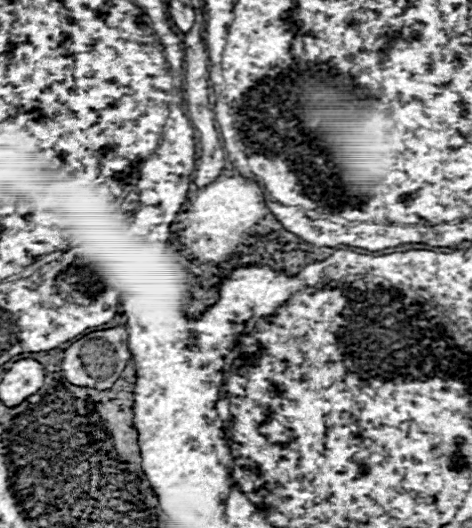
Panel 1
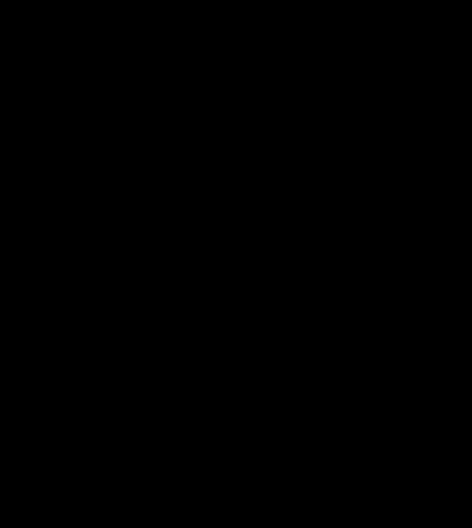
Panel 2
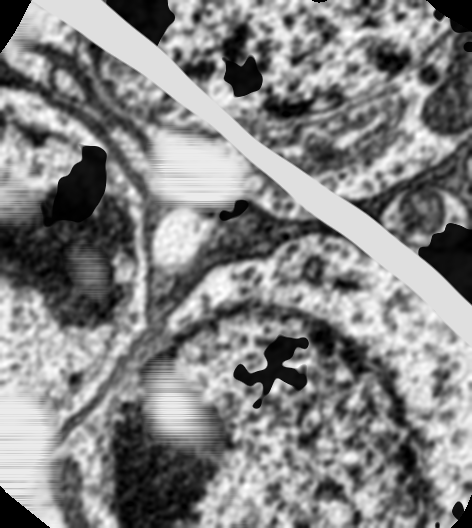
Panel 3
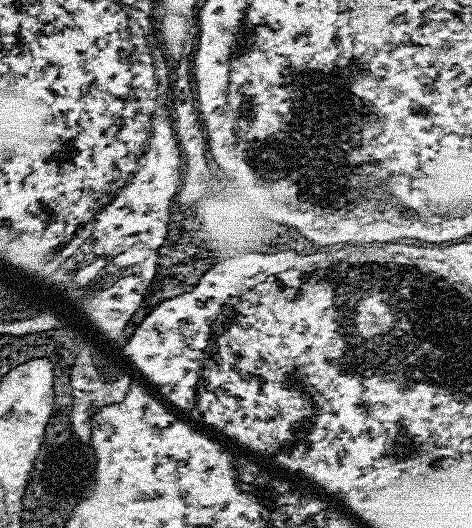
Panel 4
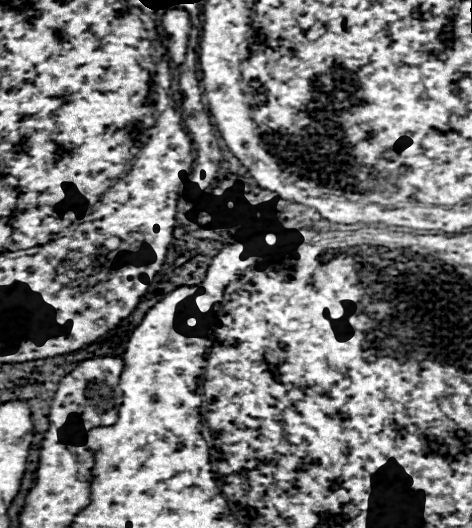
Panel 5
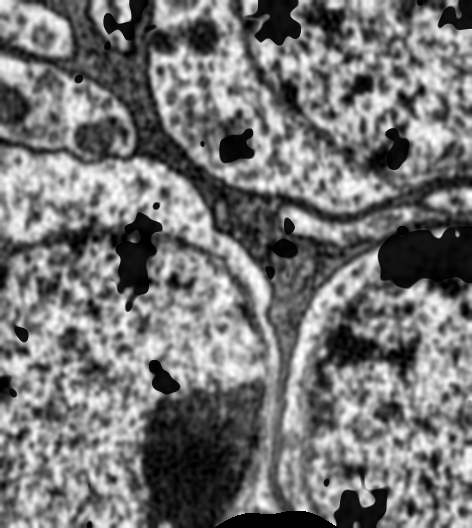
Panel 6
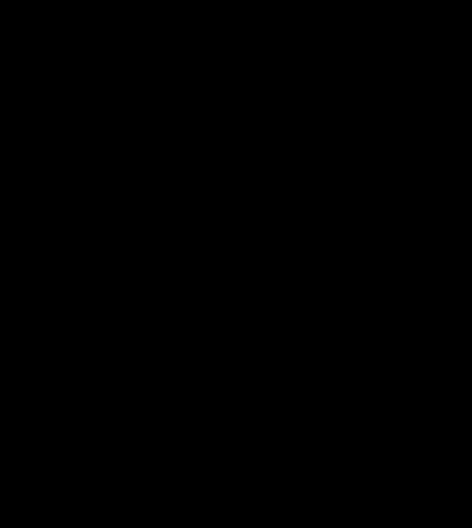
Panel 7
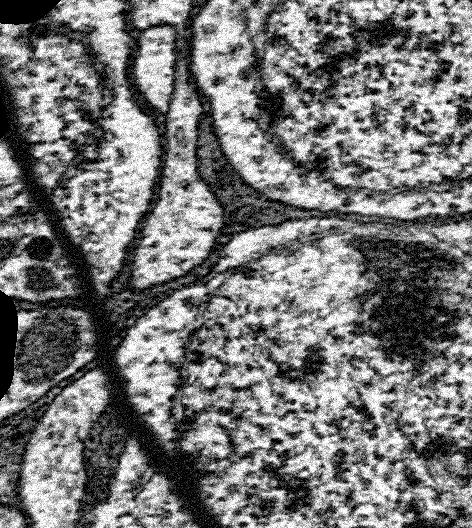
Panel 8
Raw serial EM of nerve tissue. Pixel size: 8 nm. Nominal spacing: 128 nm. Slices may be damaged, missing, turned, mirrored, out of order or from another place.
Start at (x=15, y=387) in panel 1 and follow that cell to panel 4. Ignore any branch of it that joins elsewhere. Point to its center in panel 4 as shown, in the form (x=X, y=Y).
(x=9, y=442)

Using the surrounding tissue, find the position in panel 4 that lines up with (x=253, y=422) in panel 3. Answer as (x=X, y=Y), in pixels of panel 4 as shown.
(x=317, y=395)

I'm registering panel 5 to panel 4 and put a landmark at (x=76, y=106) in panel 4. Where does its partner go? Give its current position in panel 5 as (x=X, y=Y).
(x=82, y=97)

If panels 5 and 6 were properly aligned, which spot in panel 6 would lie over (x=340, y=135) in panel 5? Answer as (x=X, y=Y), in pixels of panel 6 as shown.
(x=366, y=366)

